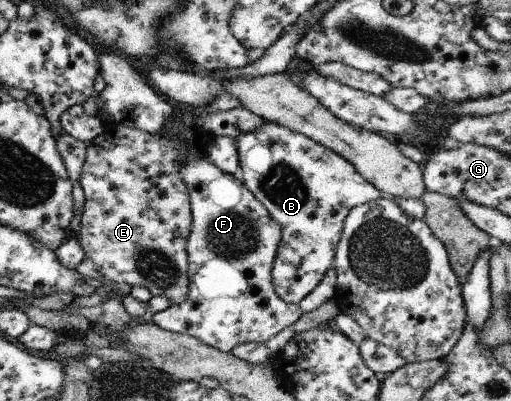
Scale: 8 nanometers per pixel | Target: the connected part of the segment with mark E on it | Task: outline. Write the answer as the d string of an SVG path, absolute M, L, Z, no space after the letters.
M108 123L105 125L103 133L99 133L99 135L97 135L95 139L91 139L91 141L85 142L85 145L87 145L87 147L85 147L85 163L83 163L81 177L79 178L81 187L85 193L85 206L77 240L85 252L85 258L93 261L97 266L97 271L99 271L107 281L112 281L116 284L125 283L129 286L145 287L151 292L153 297L157 295L167 297L171 303L180 305L190 291L189 275L187 275L189 263L187 239L191 231L192 212L187 187L185 187L185 183L183 183L183 179L181 179L181 175L179 175L179 169L181 169L181 165L183 165L183 150L178 149L175 151L176 147L173 147L171 143L169 143L169 139L171 139L169 135L165 135L165 139L163 139L163 137L157 137L157 135L151 135L151 133L145 133L145 131L139 131L139 129L131 129L126 125Z

